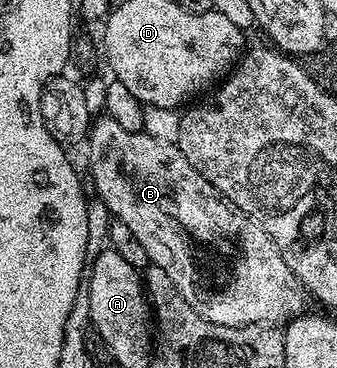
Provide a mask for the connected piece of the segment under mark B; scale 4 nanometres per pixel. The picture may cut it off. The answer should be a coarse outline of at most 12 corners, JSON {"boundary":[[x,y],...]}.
{"boundary":[[89,128],[95,192],[202,320],[304,315],[277,241],[178,143]]}

